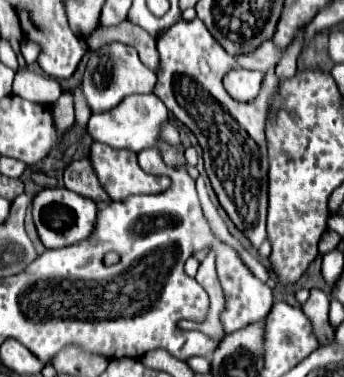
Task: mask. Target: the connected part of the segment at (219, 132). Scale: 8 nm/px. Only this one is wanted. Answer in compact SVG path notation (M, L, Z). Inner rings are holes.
M200 19L178 21L174 27L158 35L160 75L154 95L182 121L198 139L204 151L204 169L212 189L252 247L260 247L266 239L266 207L268 207L268 149L264 123L268 117L268 99L276 93L278 77L274 69L264 73L260 93L252 101L236 101L222 87L222 77L230 69L230 55L208 33Z

